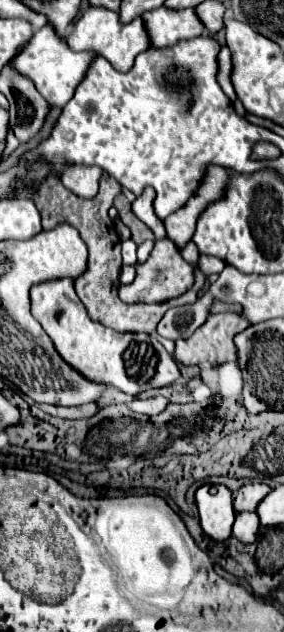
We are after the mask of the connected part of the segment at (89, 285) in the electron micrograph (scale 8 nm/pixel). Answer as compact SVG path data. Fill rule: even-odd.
M49 175L49 179L41 179L41 183L37 187L29 187L25 185L25 191L21 191L21 199L31 199L35 203L35 207L41 213L41 225L43 231L49 231L61 223L69 223L71 227L77 227L81 239L85 241L87 249L89 249L89 269L85 273L85 277L79 277L75 283L75 291L81 299L81 303L87 307L87 313L93 321L111 327L113 331L125 333L125 331L143 331L143 333L153 333L159 319L165 315L167 309L177 307L177 305L187 305L187 303L195 303L199 289L205 283L205 275L201 271L195 271L195 283L193 287L177 297L177 299L169 299L157 305L147 305L147 303L133 303L127 305L119 299L117 295L117 277L121 271L121 245L119 245L119 237L115 233L113 221L109 219L107 211L113 205L113 197L119 193L119 183L105 175L103 177L103 185L99 189L99 193L93 199L81 199L77 195L73 195L73 191L69 191L61 179L57 175Z

